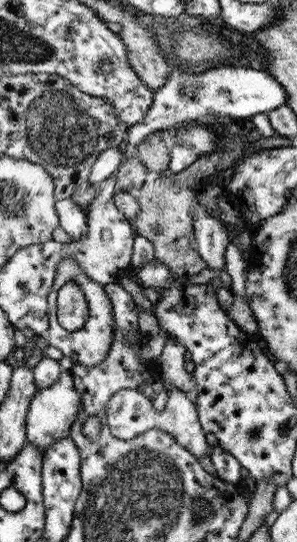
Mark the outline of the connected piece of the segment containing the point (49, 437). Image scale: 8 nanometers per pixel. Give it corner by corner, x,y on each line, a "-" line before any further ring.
69,371
62,372
50,387
37,389
37,393
29,405
26,420
28,441
39,447
44,455
45,451
53,447
58,440
71,435
72,424
76,421
76,416
80,415
82,408
84,408
84,404
82,404
80,392
74,384
73,375

